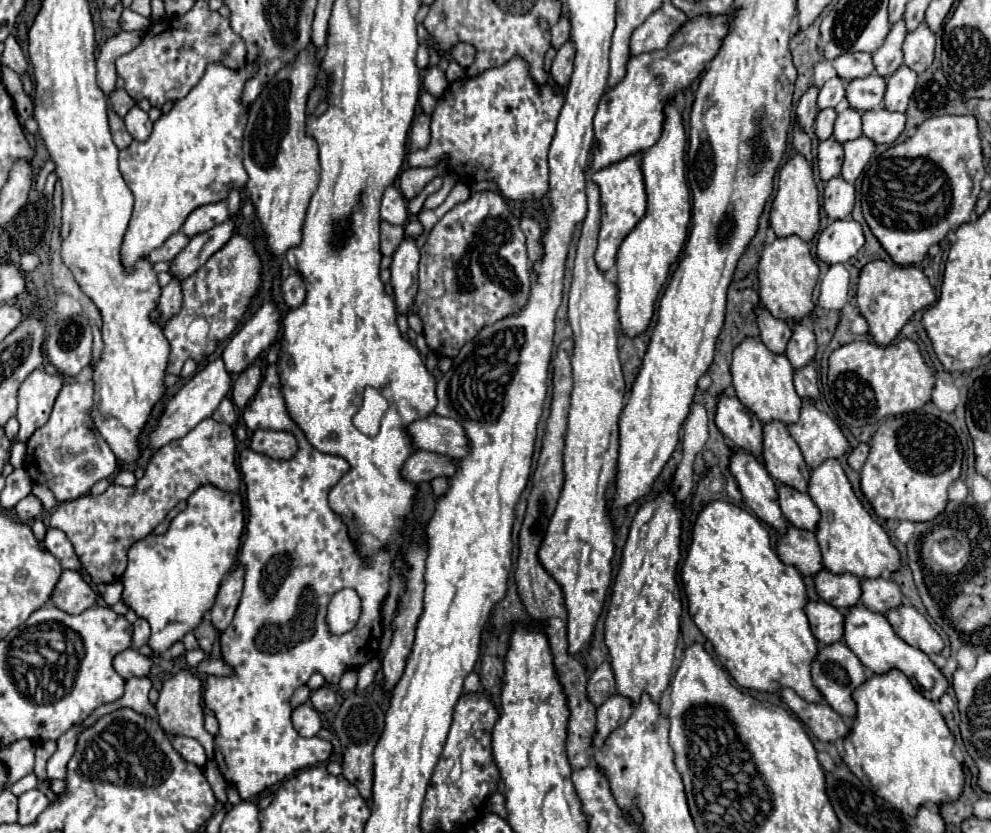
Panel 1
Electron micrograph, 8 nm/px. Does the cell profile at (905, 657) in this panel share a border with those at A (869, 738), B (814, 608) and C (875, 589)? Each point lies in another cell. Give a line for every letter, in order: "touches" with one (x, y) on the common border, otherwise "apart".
A: touches (908, 677)
B: touches (843, 626)
C: touches (871, 609)

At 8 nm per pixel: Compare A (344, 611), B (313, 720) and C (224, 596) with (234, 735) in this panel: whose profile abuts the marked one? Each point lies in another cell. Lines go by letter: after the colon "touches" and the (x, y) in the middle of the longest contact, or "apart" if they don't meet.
A: touches (327, 611)
B: touches (296, 729)
C: touches (240, 596)

